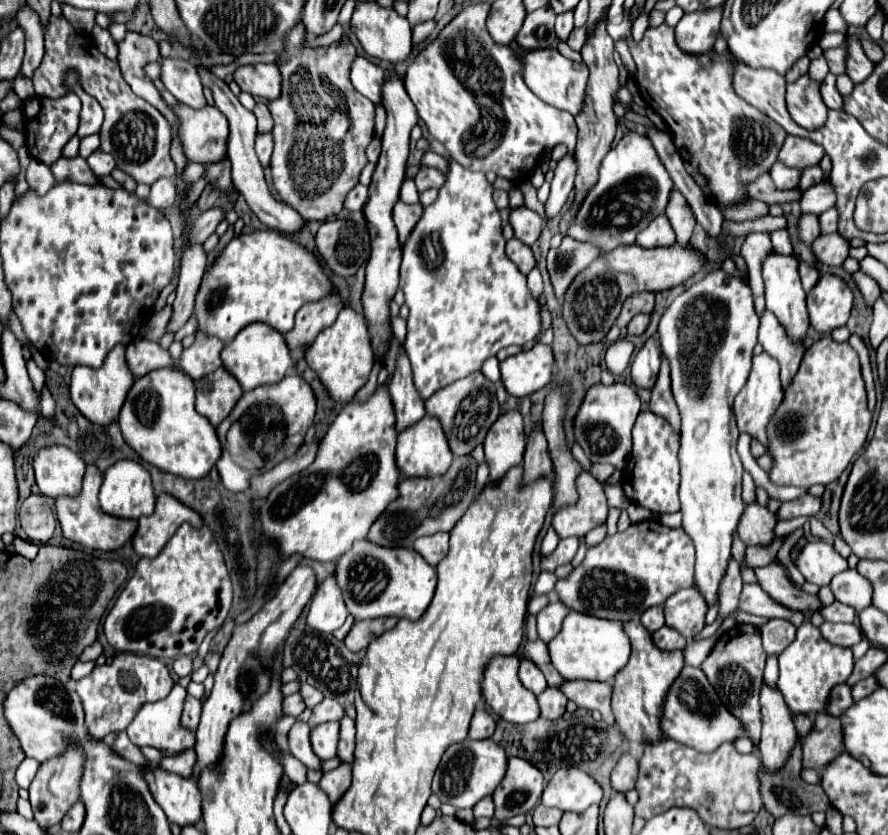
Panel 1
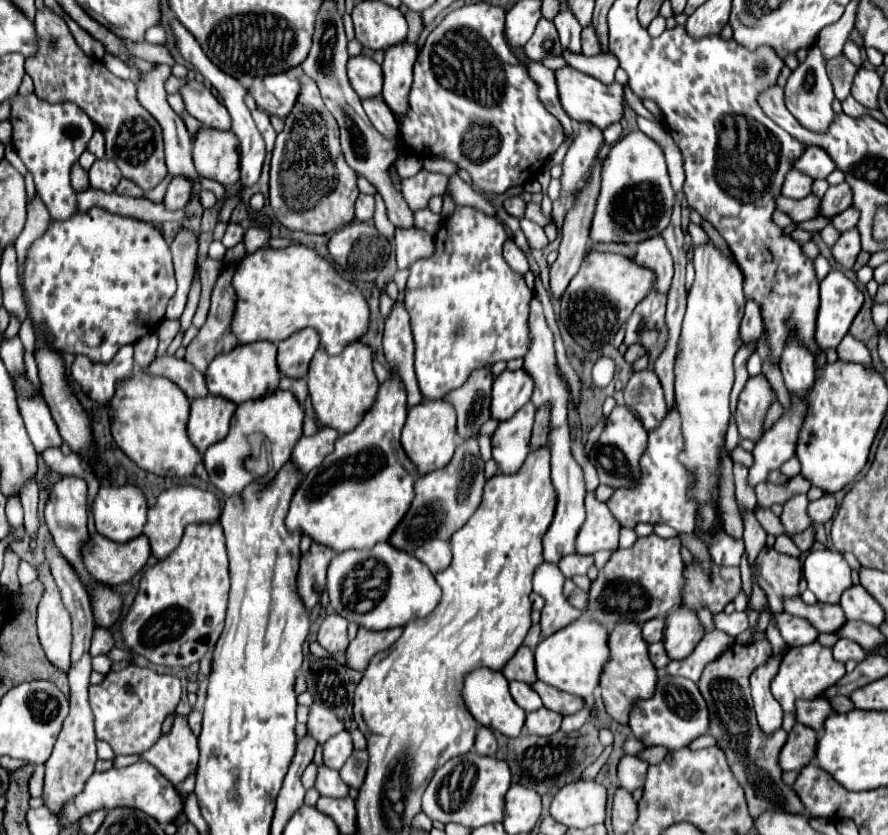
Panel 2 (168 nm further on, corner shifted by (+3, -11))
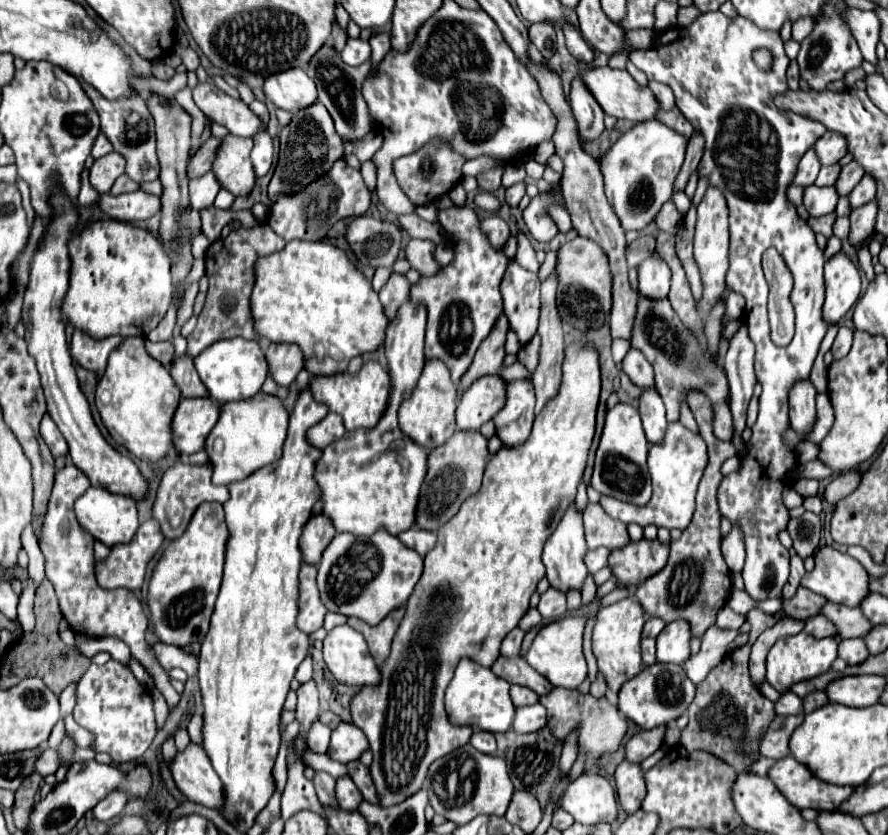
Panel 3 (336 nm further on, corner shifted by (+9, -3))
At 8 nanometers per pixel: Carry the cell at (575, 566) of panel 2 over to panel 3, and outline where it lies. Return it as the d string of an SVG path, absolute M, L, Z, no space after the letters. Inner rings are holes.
M599 547L599 549L593 549L585 555L585 565L589 569L589 573L597 573L599 569L607 567L607 559L609 559L609 551L605 547Z

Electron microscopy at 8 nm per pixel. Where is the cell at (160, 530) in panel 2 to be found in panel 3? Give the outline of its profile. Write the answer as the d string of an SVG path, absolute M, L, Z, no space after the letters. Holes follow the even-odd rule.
M181 461L165 471L165 475L161 479L161 485L159 485L159 491L157 491L155 505L153 505L153 517L161 523L163 535L167 539L181 537L181 533L187 529L195 509L201 503L205 503L205 501L225 503L229 499L229 489L225 485L213 485L211 483L211 473L213 473L211 463L193 465L193 463L181 463Z

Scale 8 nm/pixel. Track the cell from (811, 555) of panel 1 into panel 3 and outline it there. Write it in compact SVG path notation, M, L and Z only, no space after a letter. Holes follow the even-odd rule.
M827 545L819 549L819 553L815 555L815 569L803 575L801 585L811 589L813 593L825 595L833 603L839 603L839 605L843 603L847 607L859 607L861 601L869 595L869 573L859 561L855 561L847 553L841 553L839 549L833 549Z

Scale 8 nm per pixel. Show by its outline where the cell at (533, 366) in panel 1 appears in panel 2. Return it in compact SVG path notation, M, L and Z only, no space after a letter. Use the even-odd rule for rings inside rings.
M505 369L493 383L491 415L499 421L509 419L531 399L533 389L535 389L535 381L525 369L517 369L517 371Z

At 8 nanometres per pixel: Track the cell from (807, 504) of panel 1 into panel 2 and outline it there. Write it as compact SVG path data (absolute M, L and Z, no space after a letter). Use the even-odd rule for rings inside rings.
M823 495L819 501L811 501L809 507L807 507L807 515L811 517L813 523L825 523L833 517L837 509L837 501L833 495Z

